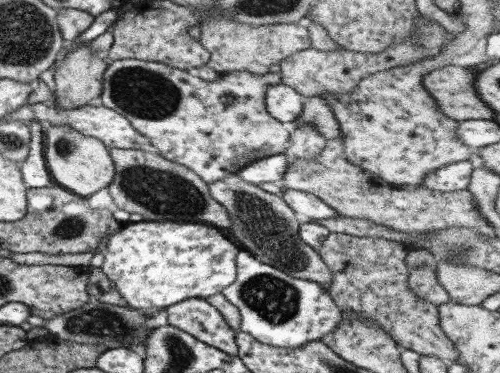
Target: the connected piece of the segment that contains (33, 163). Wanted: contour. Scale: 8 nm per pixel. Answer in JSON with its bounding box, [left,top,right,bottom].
[19,120,54,188]

